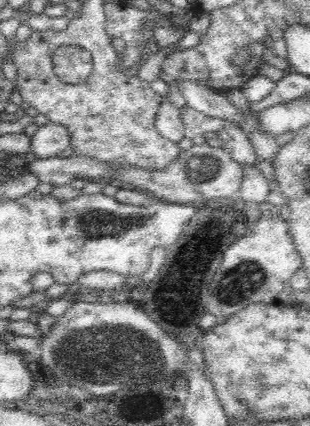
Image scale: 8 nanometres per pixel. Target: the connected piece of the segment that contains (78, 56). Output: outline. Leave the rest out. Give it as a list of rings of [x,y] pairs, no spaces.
[[[62,46],[53,52],[54,74],[66,84],[86,81],[91,69],[90,54],[82,47]]]

